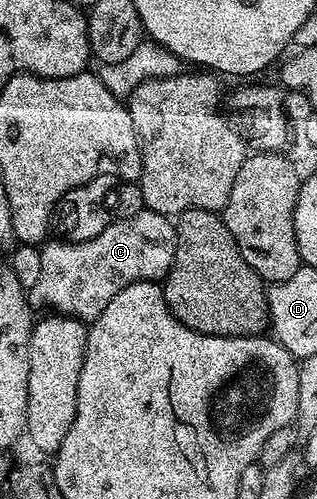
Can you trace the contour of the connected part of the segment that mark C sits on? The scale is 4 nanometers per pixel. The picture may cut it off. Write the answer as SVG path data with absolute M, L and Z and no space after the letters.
M145 209L129 219L109 223L98 237L81 243L52 242L40 247L42 270L30 288L31 302L58 315L91 321L126 285L160 281L167 276L176 252L176 224L167 215Z

